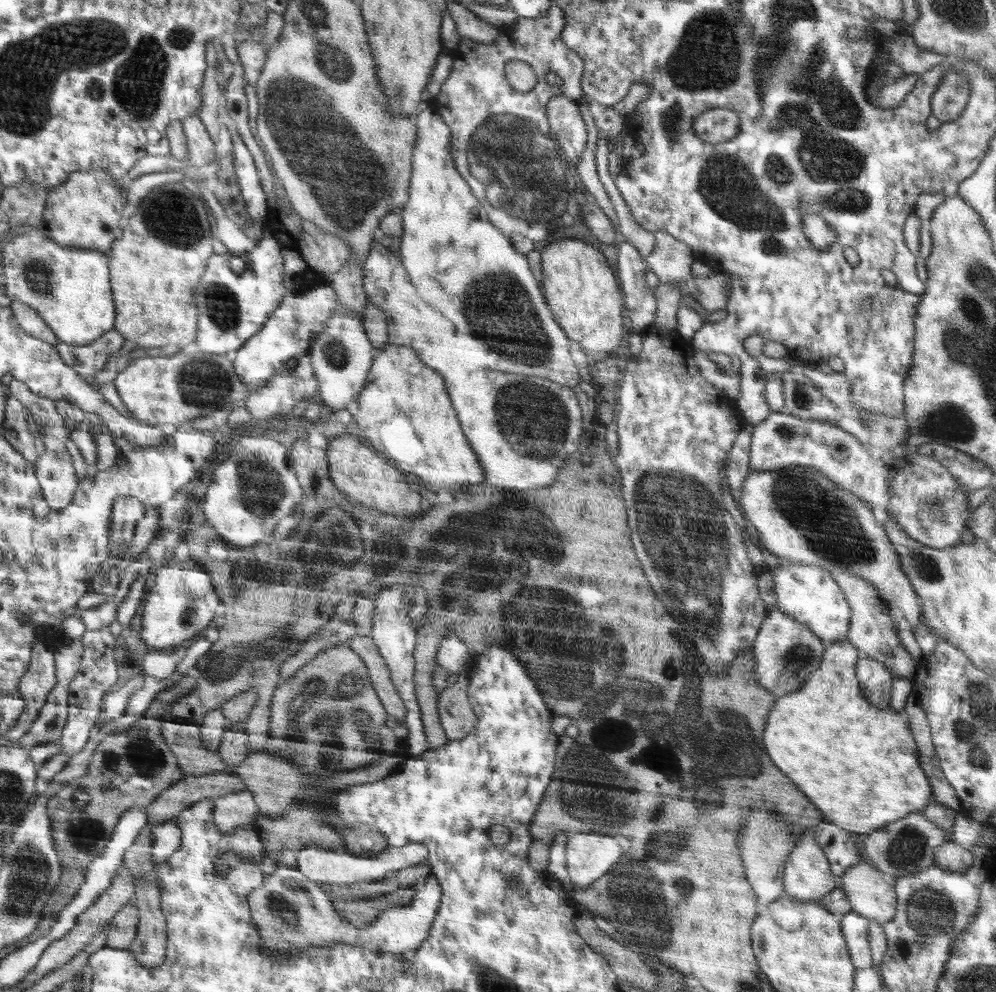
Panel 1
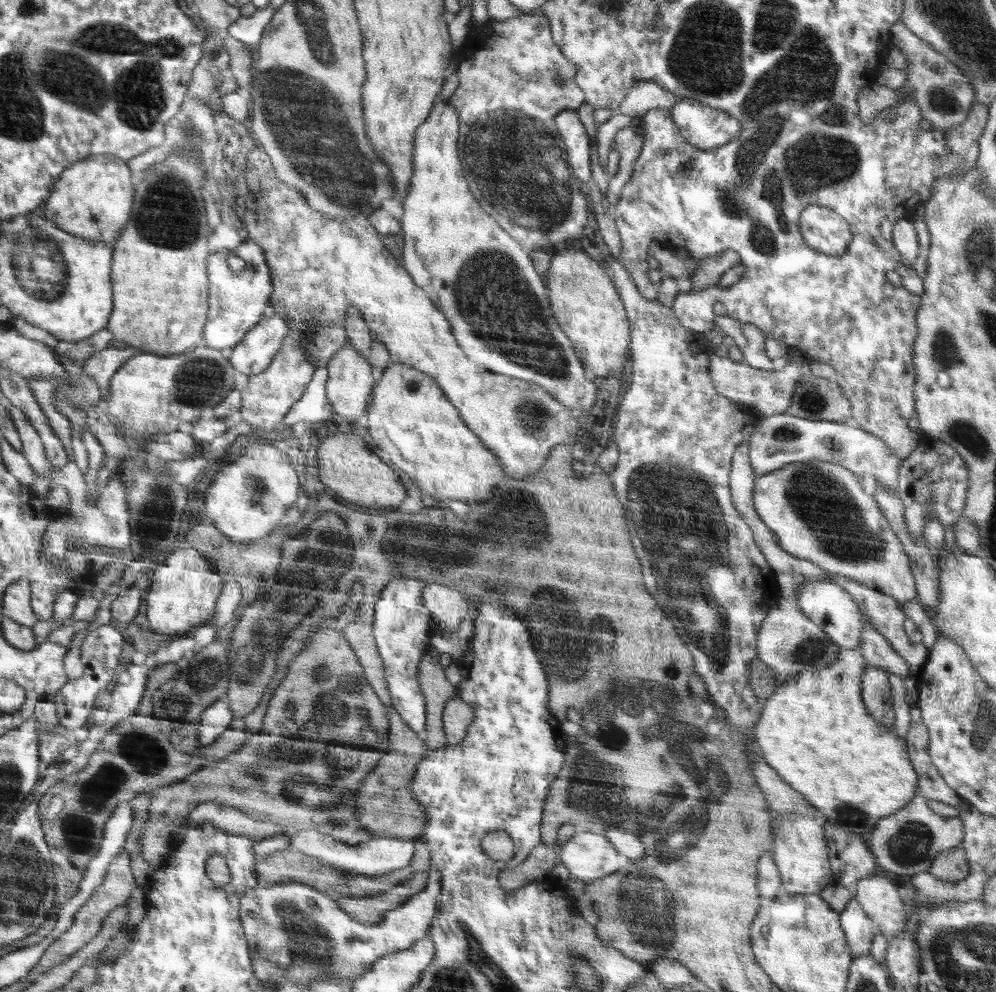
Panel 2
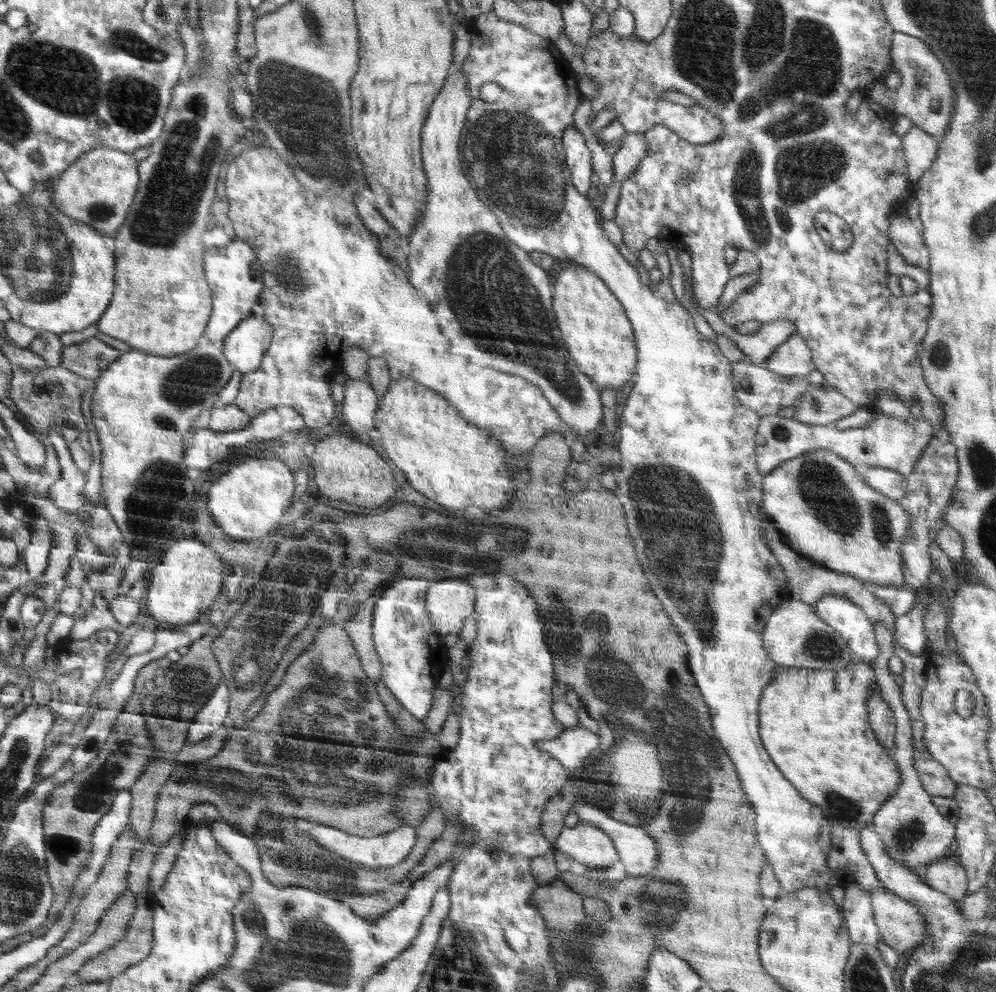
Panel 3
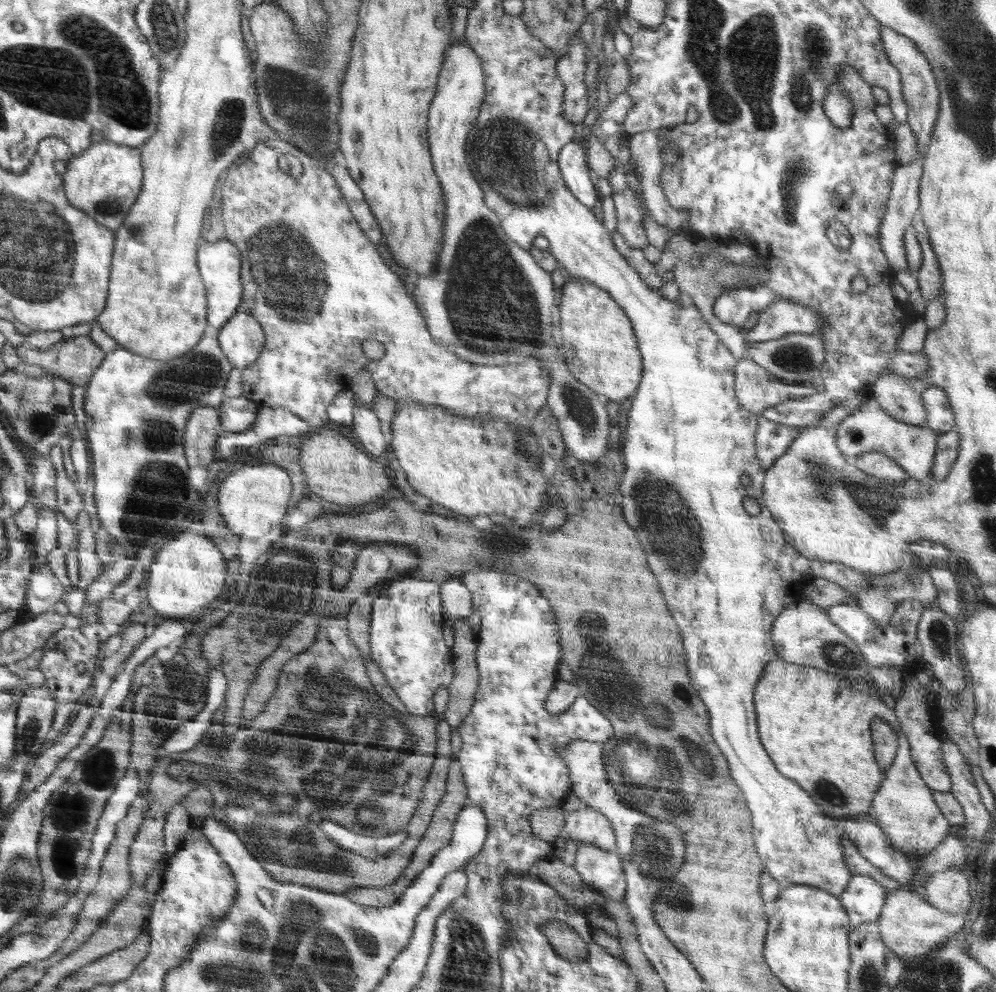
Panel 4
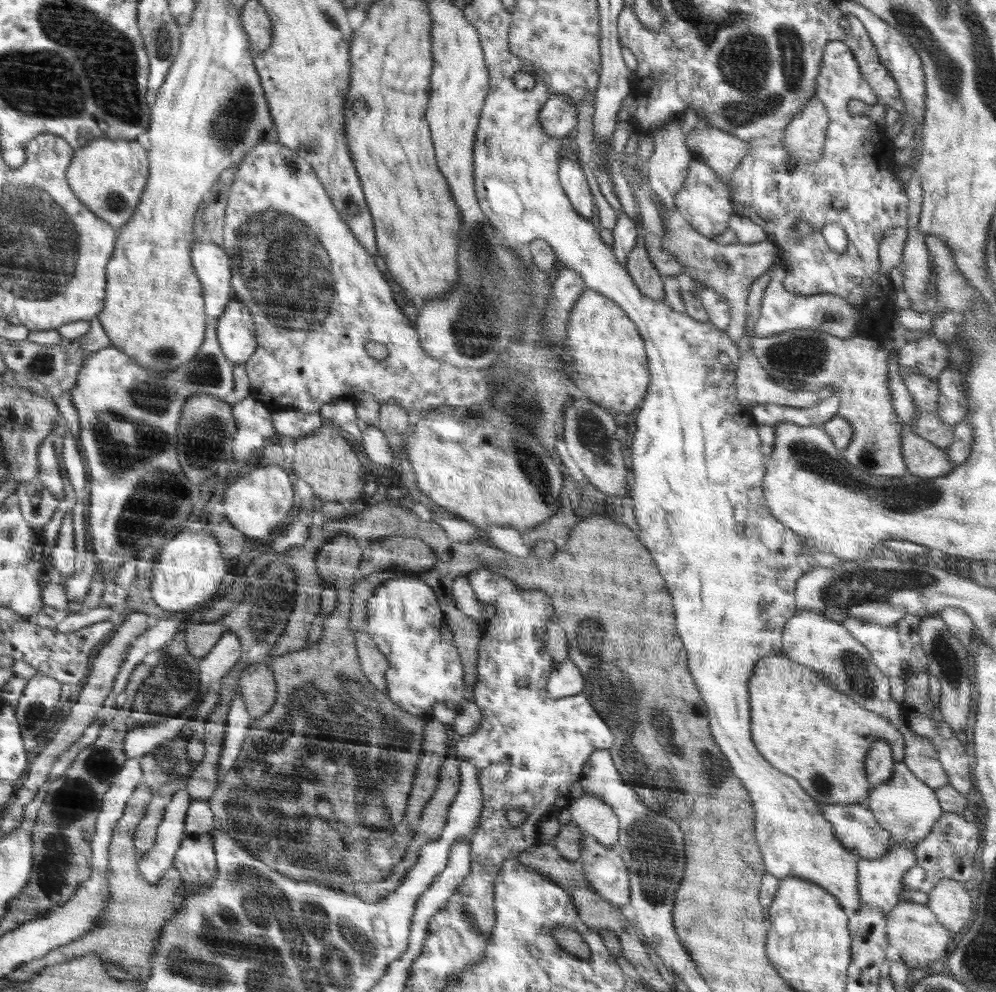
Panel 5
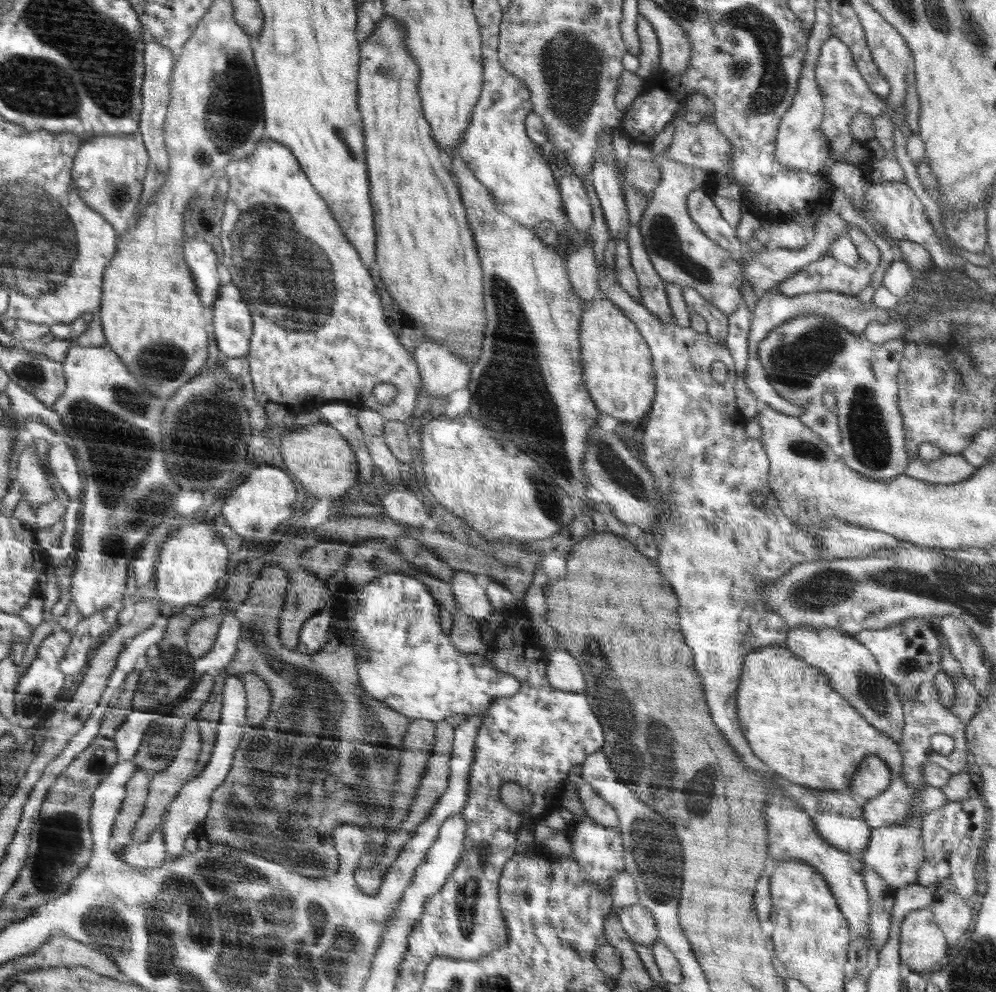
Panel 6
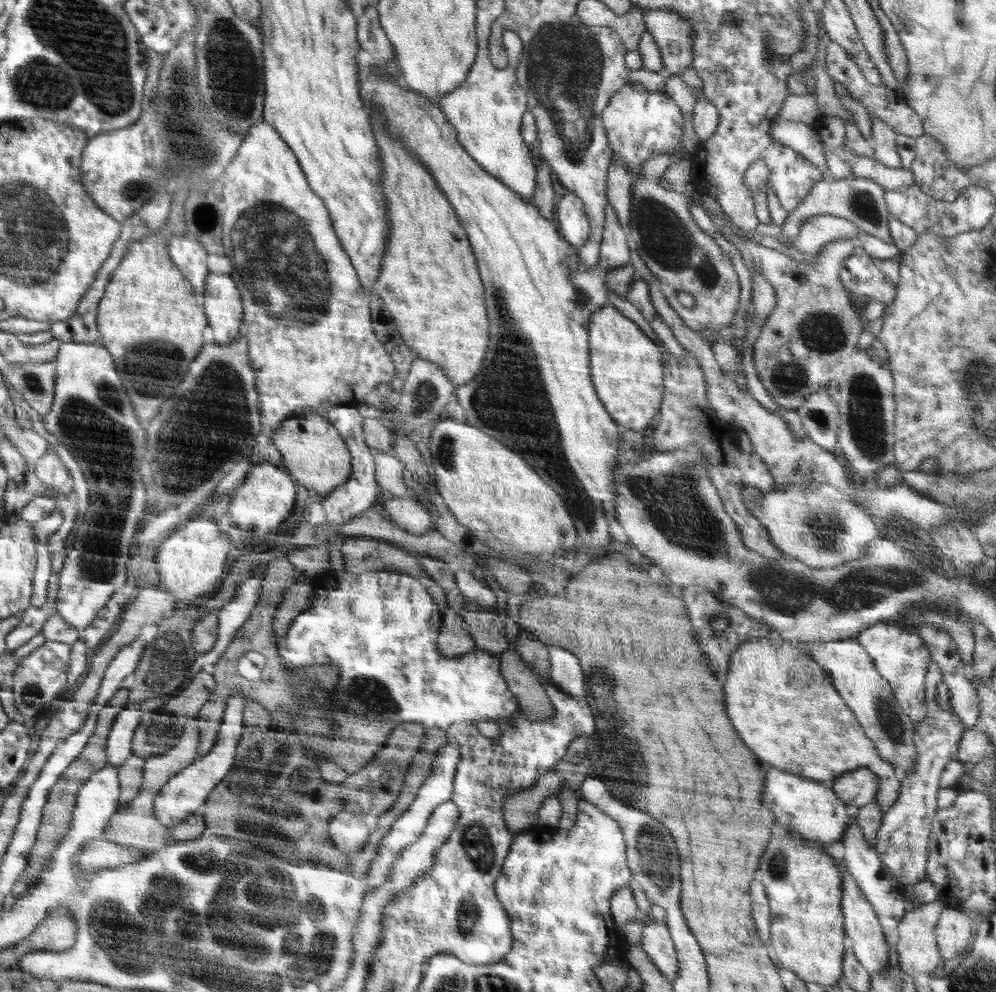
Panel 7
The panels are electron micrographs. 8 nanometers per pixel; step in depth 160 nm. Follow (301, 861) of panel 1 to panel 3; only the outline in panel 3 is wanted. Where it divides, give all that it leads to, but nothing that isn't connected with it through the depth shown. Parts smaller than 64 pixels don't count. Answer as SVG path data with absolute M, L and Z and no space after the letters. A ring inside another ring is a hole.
M316 824L307 835L316 840L318 844L324 844L324 848L328 850L334 850L336 854L342 854L346 858L350 858L352 862L358 862L358 864L364 864L364 866L370 866L370 868L378 868L378 866L392 866L392 864L398 864L402 858L406 858L416 842L417 835L415 829L408 825L402 825L396 830L384 834L384 836L376 836L376 838L360 838L360 836L350 836L350 834L344 834L344 832L338 832L330 826L322 826L322 824Z

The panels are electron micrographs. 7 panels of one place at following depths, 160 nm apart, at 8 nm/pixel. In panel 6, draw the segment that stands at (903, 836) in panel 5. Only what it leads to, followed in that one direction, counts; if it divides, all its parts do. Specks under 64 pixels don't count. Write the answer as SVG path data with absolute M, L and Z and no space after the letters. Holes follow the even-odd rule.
M896 776L890 781L888 788L885 788L876 798L865 802L863 817L867 821L868 826L871 826L872 829L877 829L901 823L904 819L912 815L924 816L926 813L944 806L948 801L947 796L942 792L941 788L930 785L923 786L921 790L909 788L902 776Z

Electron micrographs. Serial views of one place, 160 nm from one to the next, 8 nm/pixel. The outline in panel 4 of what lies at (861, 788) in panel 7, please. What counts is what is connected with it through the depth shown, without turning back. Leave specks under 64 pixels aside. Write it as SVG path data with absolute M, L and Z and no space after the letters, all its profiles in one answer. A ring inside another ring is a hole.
M876 718L871 724L871 737L875 752L875 764L885 771L892 764L897 753L899 745L897 733L890 724L881 718Z

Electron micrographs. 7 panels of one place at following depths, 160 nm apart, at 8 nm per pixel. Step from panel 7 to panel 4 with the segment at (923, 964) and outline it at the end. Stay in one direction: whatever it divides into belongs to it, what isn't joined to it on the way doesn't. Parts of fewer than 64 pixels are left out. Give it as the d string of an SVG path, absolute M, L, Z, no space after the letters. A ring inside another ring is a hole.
M900 888L889 893L884 901L880 917L876 921L881 939L889 951L903 956L920 956L932 954L934 950L948 937L959 932L966 922L964 915L948 915L930 905L923 896Z

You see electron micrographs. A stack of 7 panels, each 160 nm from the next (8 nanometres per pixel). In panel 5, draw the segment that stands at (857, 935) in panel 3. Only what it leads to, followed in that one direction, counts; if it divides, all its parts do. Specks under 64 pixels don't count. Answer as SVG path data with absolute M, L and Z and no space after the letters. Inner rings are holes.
M892 843L888 852L878 859L862 859L857 862L860 908L876 908L880 912L890 913L898 905L900 893L903 891L902 877L914 867L914 847Z

